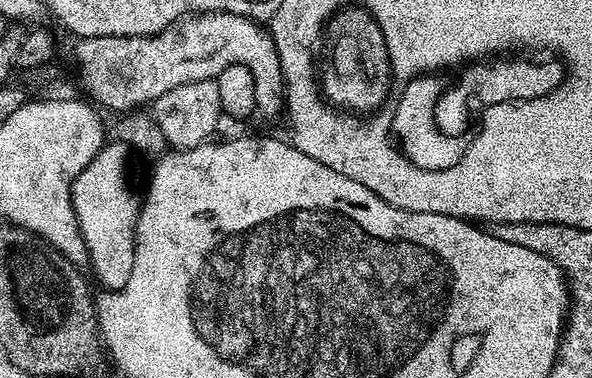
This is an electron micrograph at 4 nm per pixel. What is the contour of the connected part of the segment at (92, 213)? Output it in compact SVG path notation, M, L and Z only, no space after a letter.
M110 140L72 183L72 207L88 251L88 264L106 292L123 290L134 268L136 221L140 210L138 196L135 197L135 160L137 155L128 144Z

